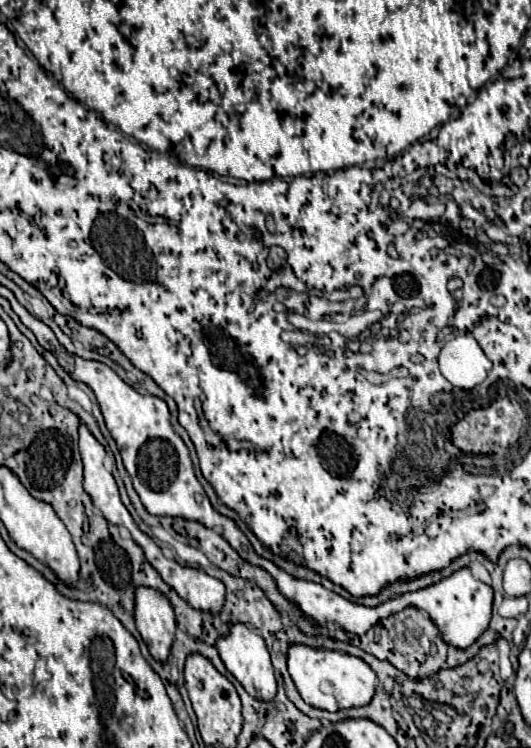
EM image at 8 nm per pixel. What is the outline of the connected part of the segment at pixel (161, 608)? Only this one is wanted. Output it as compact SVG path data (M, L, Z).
M135 588L135 624L153 658L165 662L175 636L175 612L157 588Z

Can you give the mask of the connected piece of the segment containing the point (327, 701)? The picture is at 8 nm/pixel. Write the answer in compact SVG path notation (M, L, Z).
M291 644L287 652L287 670L303 700L315 708L323 708L329 712L349 706L365 706L375 694L375 672L369 668L369 664L365 664L365 660L347 652L311 648L307 644Z

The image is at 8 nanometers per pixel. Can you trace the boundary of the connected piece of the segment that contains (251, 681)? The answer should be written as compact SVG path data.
M229 624L229 634L217 640L217 650L221 654L221 660L225 662L225 668L243 684L243 688L251 696L259 700L273 700L273 696L277 694L273 664L265 640L261 640L261 636L253 628L249 628L247 624Z

